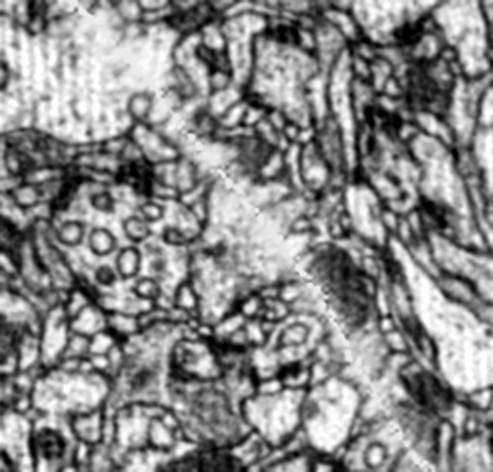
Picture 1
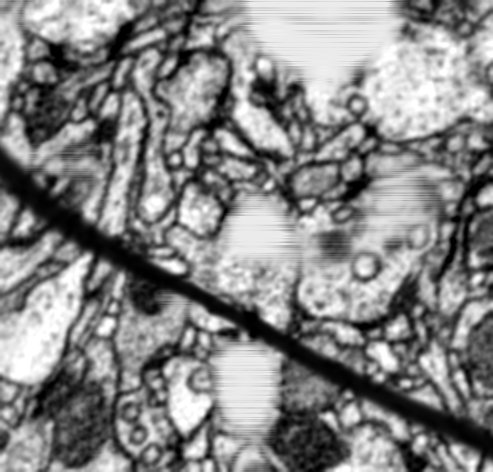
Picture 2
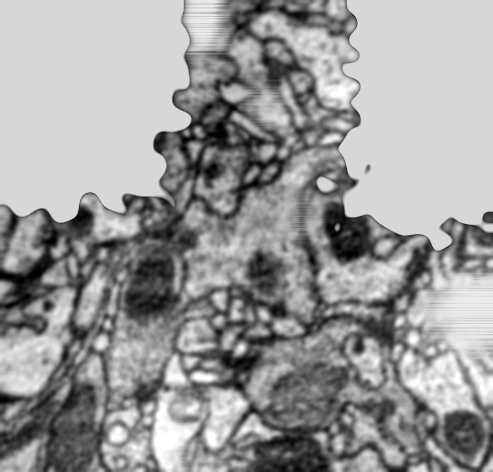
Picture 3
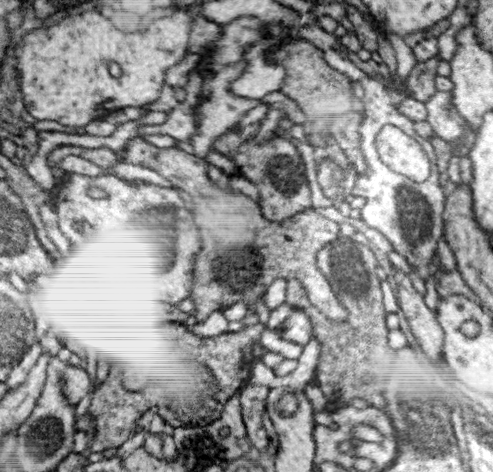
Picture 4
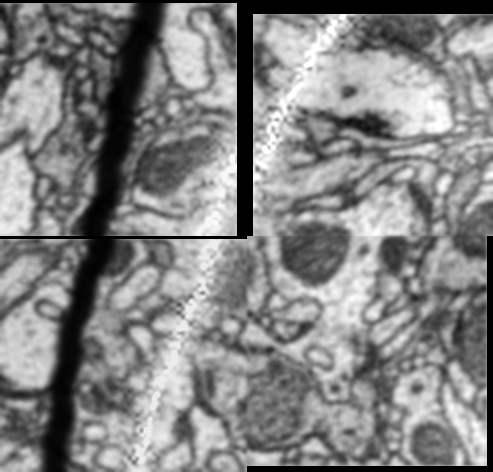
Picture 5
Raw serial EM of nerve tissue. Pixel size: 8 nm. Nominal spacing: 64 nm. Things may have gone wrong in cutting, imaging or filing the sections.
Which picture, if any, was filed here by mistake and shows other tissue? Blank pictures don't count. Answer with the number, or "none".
none

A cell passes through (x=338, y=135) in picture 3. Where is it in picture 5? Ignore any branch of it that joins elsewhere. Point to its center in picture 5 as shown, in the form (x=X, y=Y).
(x=298, y=158)

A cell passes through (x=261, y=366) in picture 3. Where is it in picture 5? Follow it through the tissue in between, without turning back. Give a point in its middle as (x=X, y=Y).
(x=269, y=401)

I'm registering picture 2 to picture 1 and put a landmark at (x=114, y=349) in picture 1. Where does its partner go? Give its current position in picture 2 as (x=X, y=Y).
(x=371, y=362)

